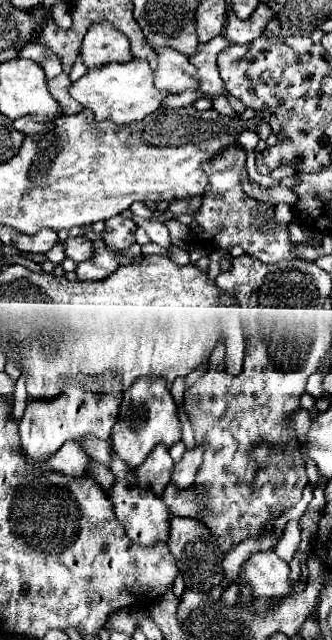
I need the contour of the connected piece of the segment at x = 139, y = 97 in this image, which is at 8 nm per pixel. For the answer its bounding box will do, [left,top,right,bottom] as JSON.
[71,59,171,123]

